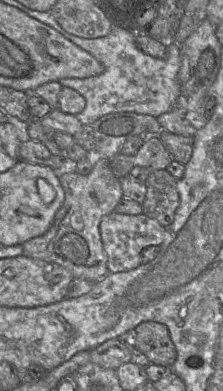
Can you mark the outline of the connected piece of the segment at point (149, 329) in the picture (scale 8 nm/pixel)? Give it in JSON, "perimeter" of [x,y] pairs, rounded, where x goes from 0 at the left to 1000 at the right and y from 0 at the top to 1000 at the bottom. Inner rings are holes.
{"perimeter":[[[650,821],[605,839],[610,887],[673,928],[762,939],[794,913],[789,887],[744,831]]]}

